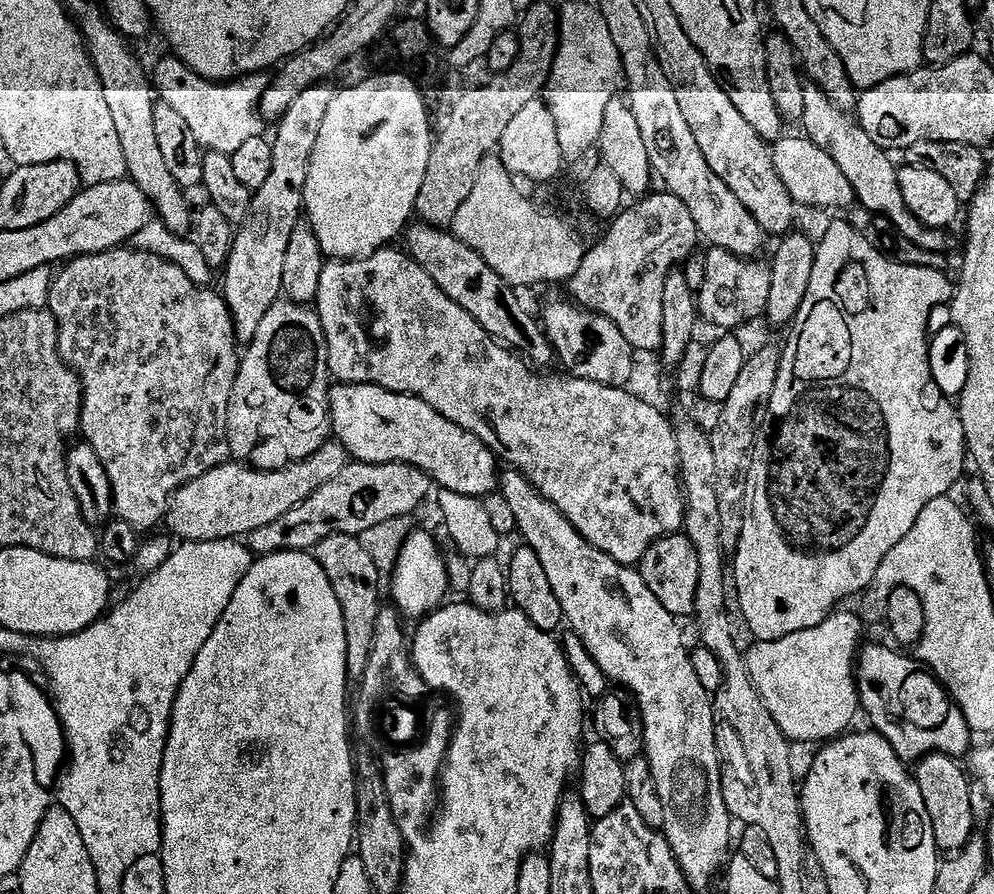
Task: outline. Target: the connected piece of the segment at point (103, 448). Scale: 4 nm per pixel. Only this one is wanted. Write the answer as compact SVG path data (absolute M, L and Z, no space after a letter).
M128 246L113 248L110 252L95 252L93 256L77 256L67 261L59 271L55 273L52 289L48 291L47 311L56 319L60 331L60 356L79 376L80 384L84 387L80 432L94 450L94 454L102 458L102 466L106 466L106 474L112 483L112 506L115 515L137 530L152 528L159 520L161 523L167 517L168 501L175 496L179 488L194 482L194 478L202 478L202 474L229 463L232 451L228 445L228 407L242 359L232 311L228 309L228 304L219 291L212 292L211 287L196 285L170 261L164 261L154 254L133 250Z

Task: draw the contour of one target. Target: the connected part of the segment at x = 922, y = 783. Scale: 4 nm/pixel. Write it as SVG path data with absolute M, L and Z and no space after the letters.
M929 752L928 755L920 757L915 768L916 784L922 790L922 802L926 802L928 817L932 819L937 849L944 854L960 851L972 839L972 827L976 824L976 812L972 809L973 785L961 761L955 756Z

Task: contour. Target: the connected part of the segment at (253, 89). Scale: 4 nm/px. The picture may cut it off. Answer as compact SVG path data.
M167 54L150 68L154 91L166 106L170 106L189 124L200 147L227 156L240 149L250 138L264 136L266 121L260 115L260 99L268 89L267 75L246 76L231 82L203 80L197 72L189 70L174 54Z

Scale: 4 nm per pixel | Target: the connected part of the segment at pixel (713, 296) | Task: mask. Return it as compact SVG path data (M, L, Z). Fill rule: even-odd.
M709 247L706 252L706 282L702 282L702 290L698 294L698 312L701 317L704 316L709 320L710 323L713 324L716 328L724 328L720 330L740 330L736 328L740 328L743 324L748 324L751 320L756 320L765 315L768 311L768 303L770 302L770 274L772 273L771 267L767 263L764 264L756 264L760 262L753 262L748 258L741 258L735 256L734 254L730 254L726 250L722 250L721 248Z

